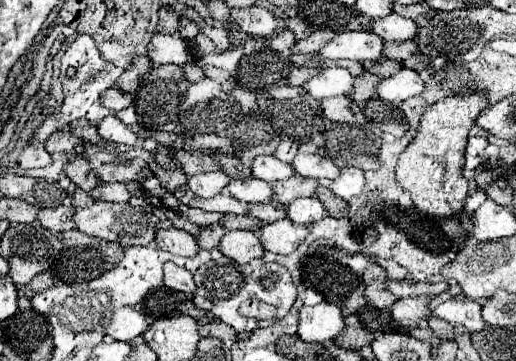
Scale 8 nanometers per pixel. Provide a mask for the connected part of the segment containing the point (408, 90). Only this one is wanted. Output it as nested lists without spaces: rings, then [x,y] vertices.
[[[401,68],[397,74],[385,78],[377,86],[377,94],[381,100],[387,102],[403,102],[411,96],[417,96],[423,92],[423,80],[419,72],[411,68]]]

